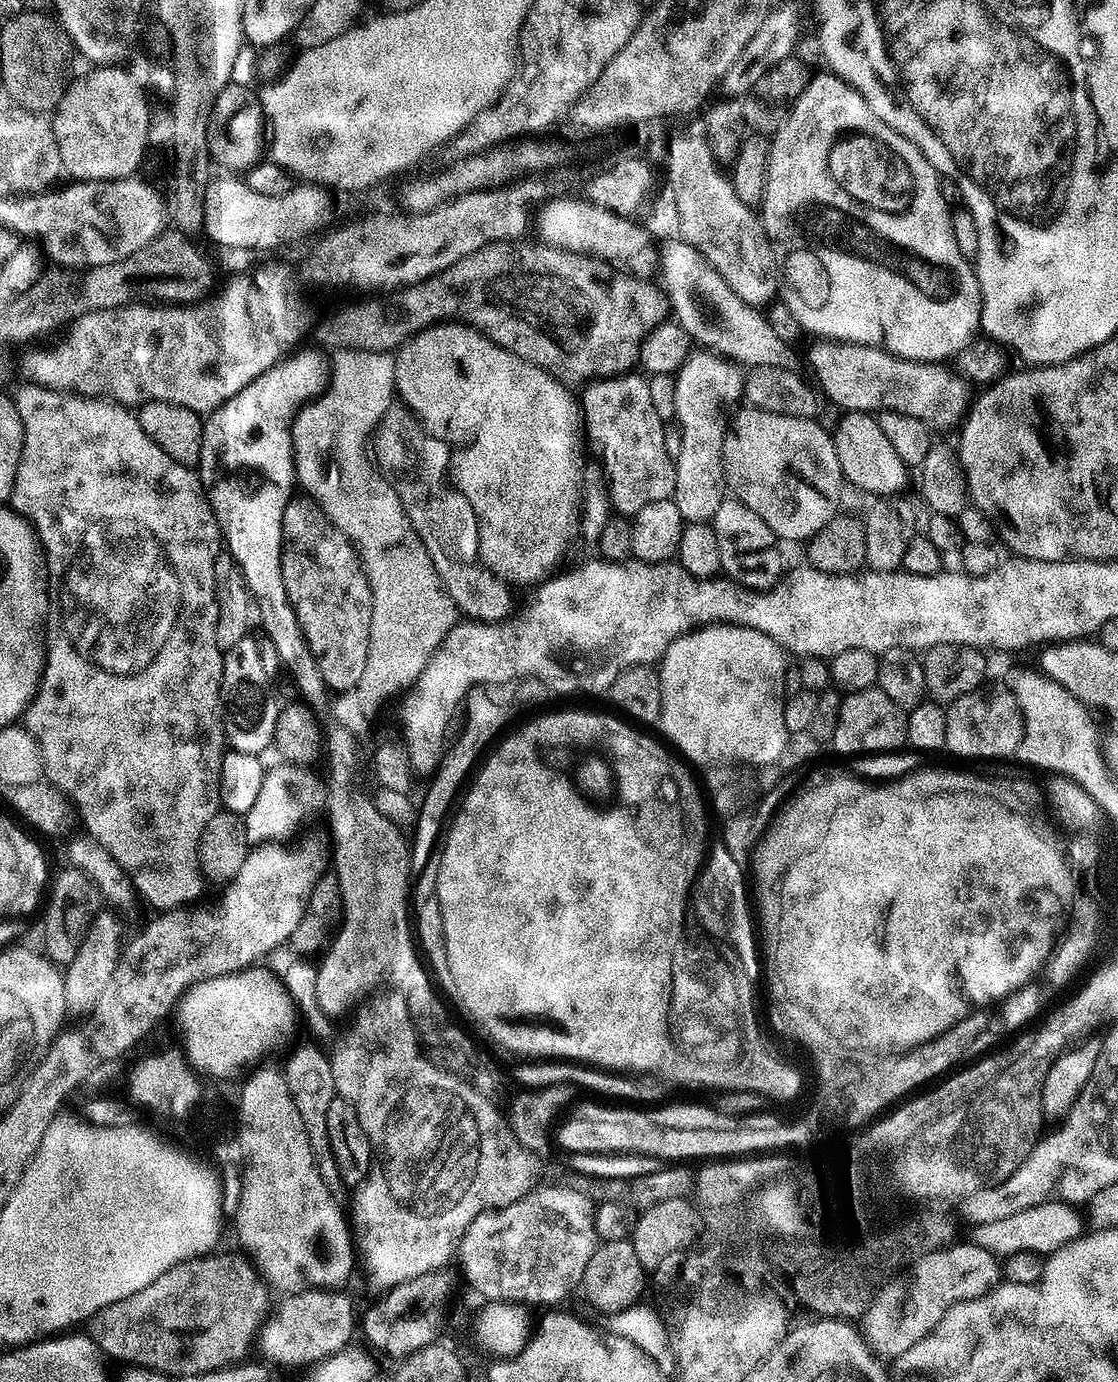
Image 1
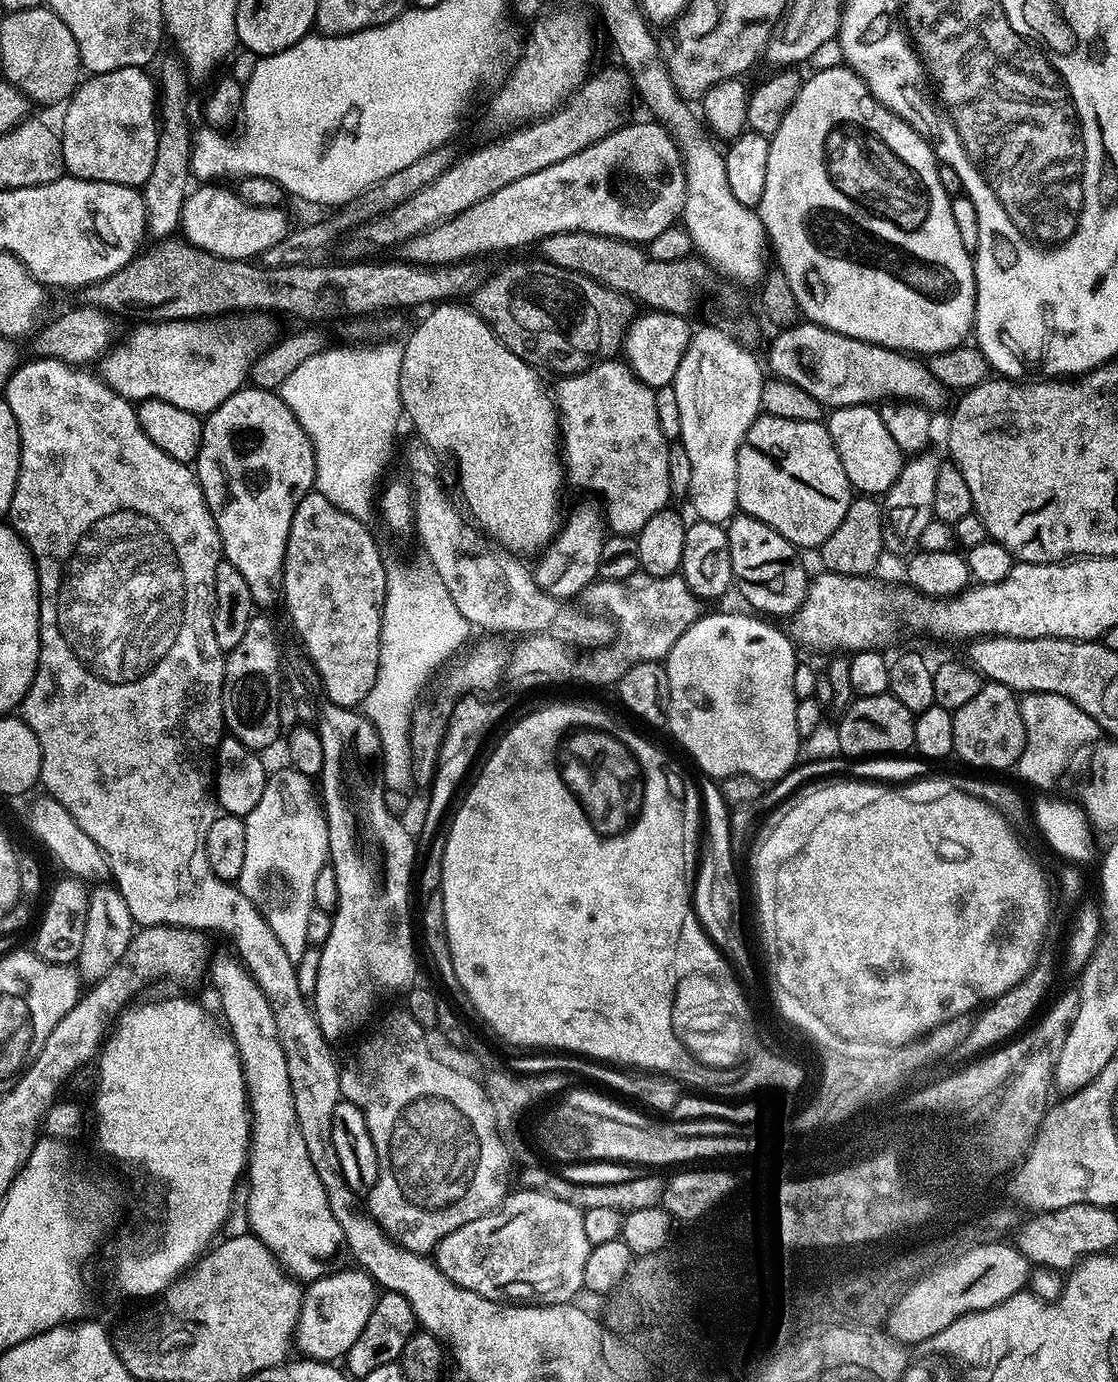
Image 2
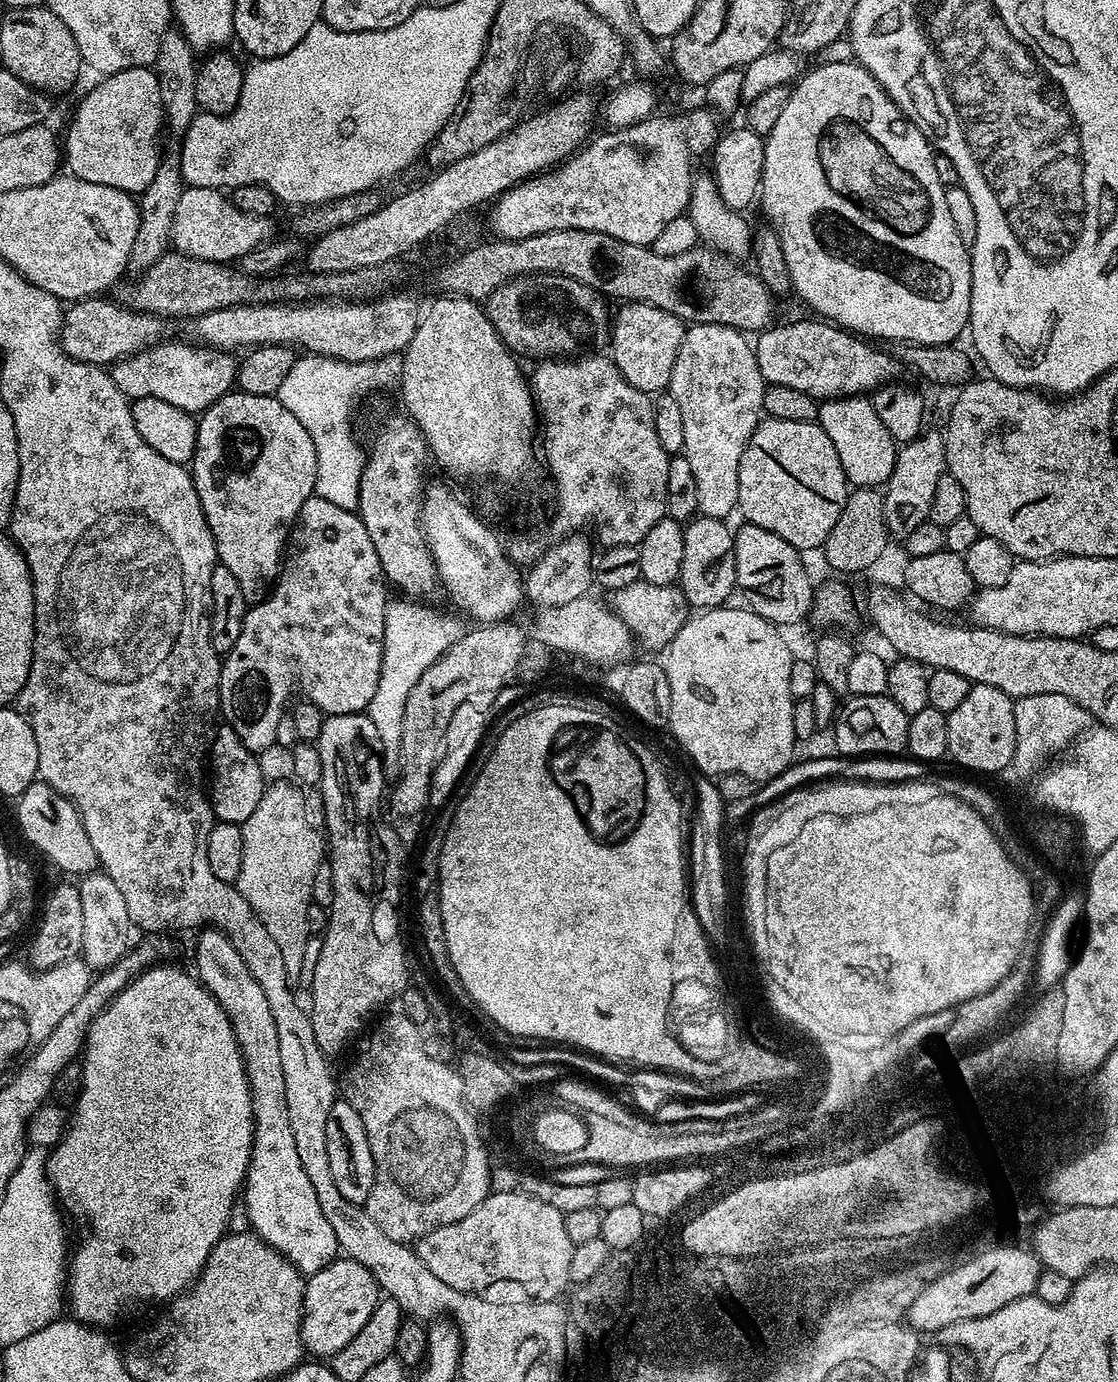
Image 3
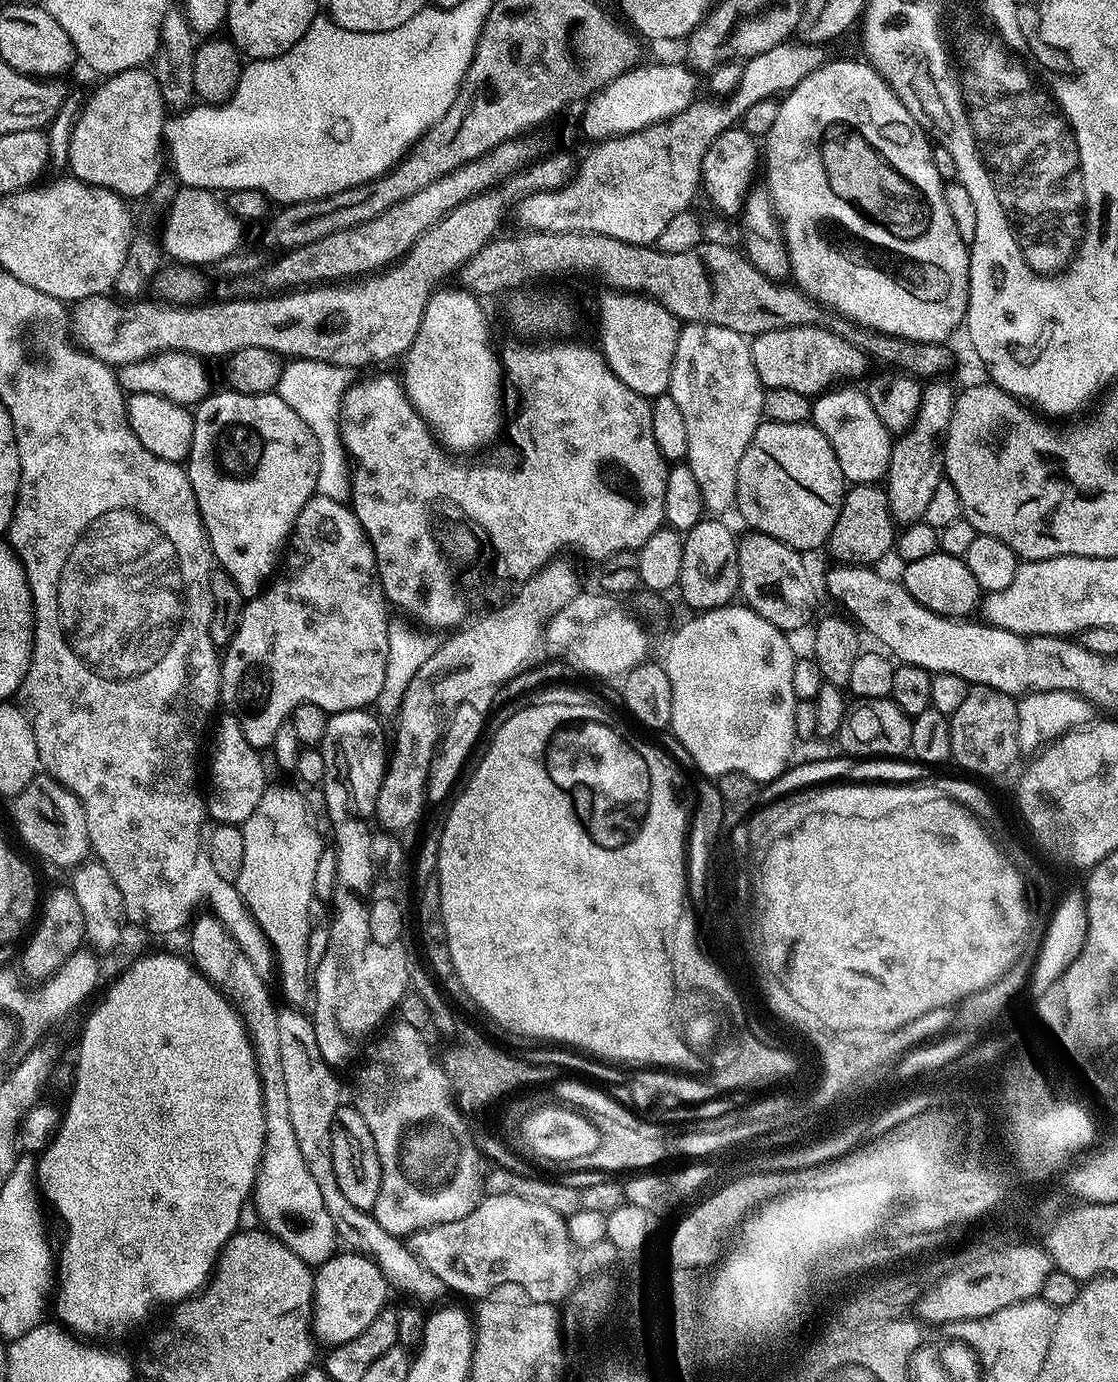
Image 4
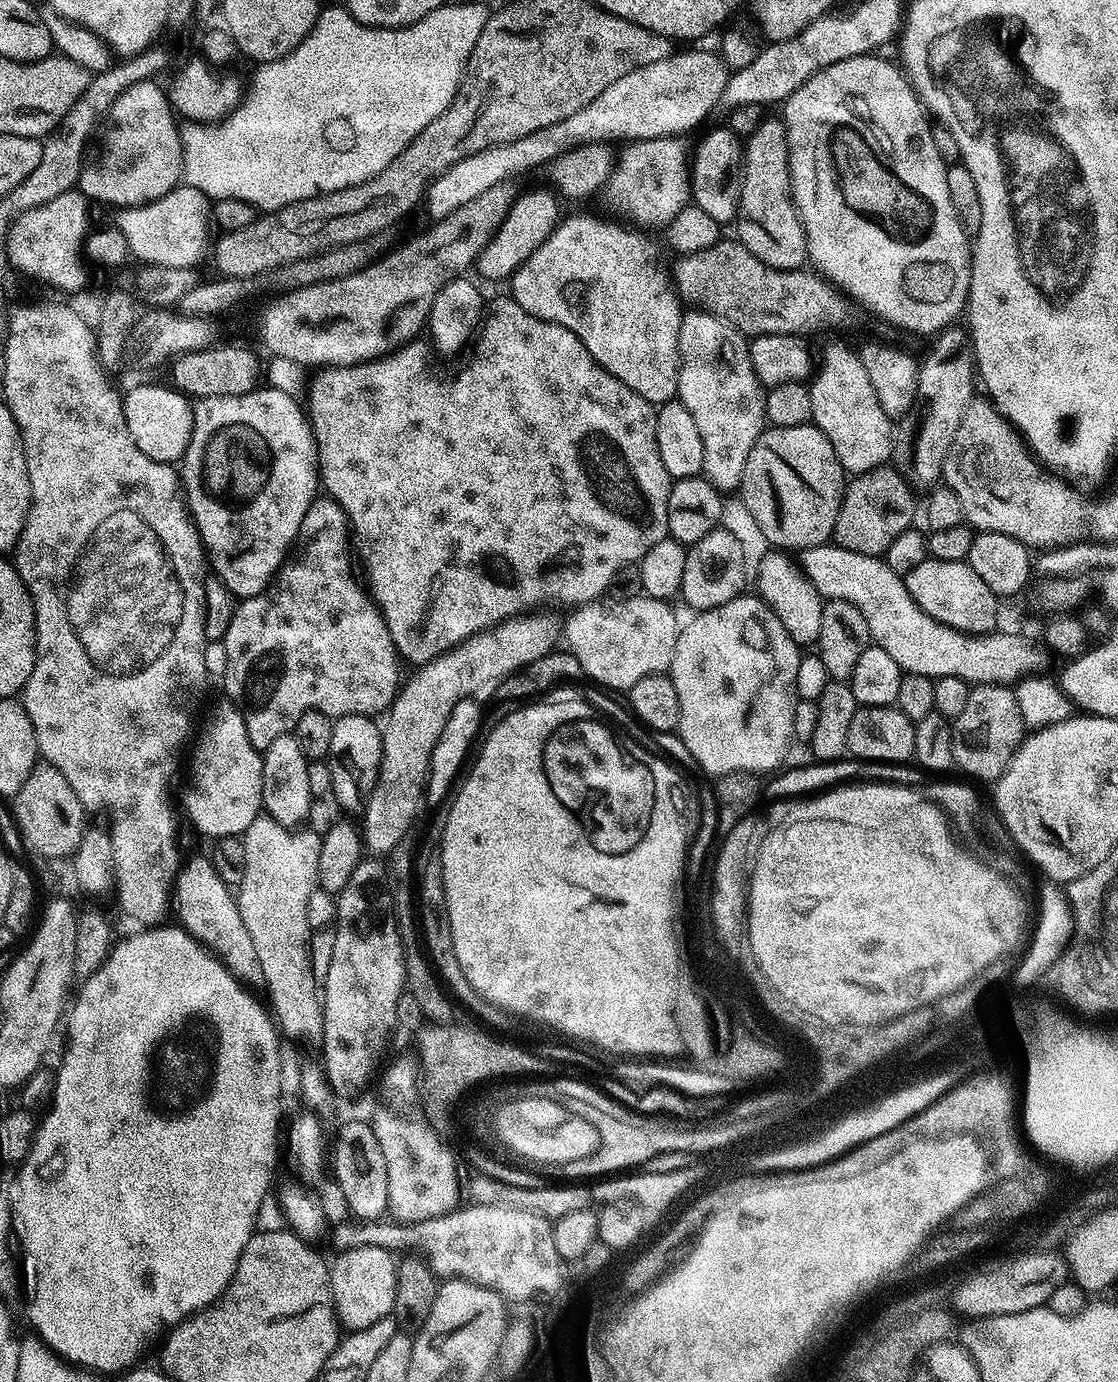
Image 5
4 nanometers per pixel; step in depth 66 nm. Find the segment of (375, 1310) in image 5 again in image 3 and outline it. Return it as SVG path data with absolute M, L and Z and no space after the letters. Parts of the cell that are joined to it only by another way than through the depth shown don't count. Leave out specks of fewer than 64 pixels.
M337 1258L332 1261L332 1263L327 1264L322 1270L311 1273L307 1277L306 1283L304 1285L304 1321L300 1323L300 1337L304 1339L304 1347L309 1353L312 1352L313 1357L316 1358L331 1358L334 1353L338 1350L342 1350L342 1346L346 1346L346 1342L350 1342L350 1338L354 1338L354 1334L358 1334L358 1330L362 1330L362 1326L366 1326L366 1321L370 1319L370 1314L374 1314L377 1304L380 1303L382 1299L382 1291L380 1285L377 1284L374 1274L366 1268L366 1266L359 1264L357 1260L350 1260L347 1258Z

